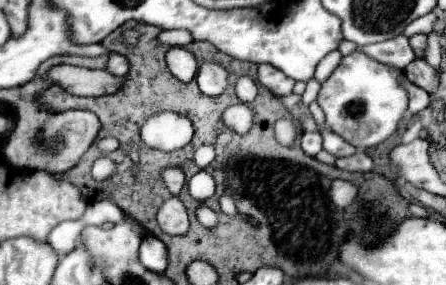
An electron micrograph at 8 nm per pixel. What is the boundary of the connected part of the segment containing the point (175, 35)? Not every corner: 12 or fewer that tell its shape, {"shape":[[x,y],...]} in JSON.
{"shape":[[163,30],[159,42],[187,46],[193,36],[187,30]]}

